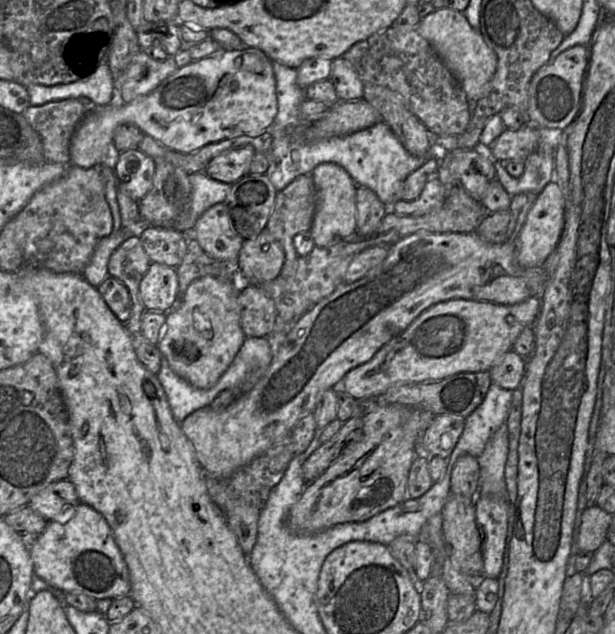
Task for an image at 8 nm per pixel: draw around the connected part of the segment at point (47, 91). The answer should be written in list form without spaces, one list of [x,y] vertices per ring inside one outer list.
[[[107,56],[101,60],[97,70],[82,75],[82,79],[54,86],[29,85],[26,90],[30,106],[41,106],[49,102],[86,97],[96,106],[105,106],[116,102],[114,79],[107,61]]]

